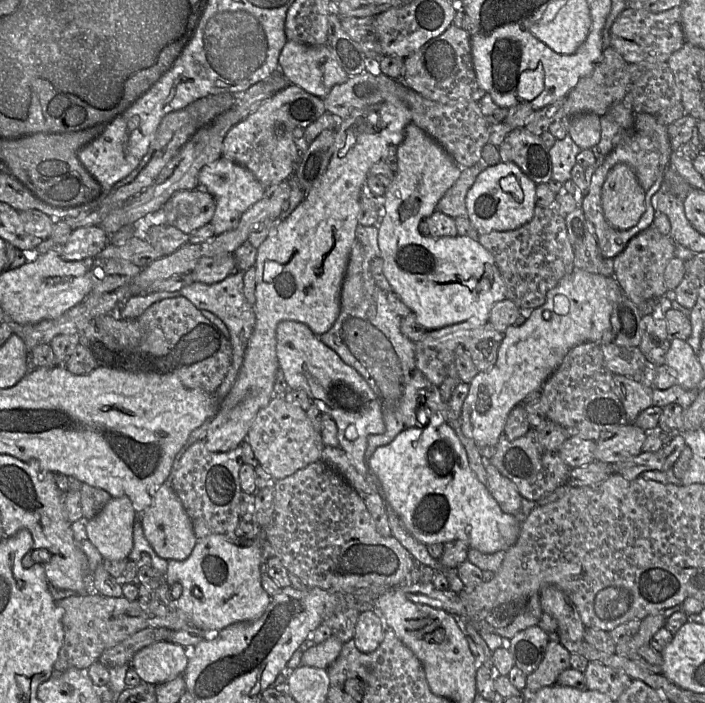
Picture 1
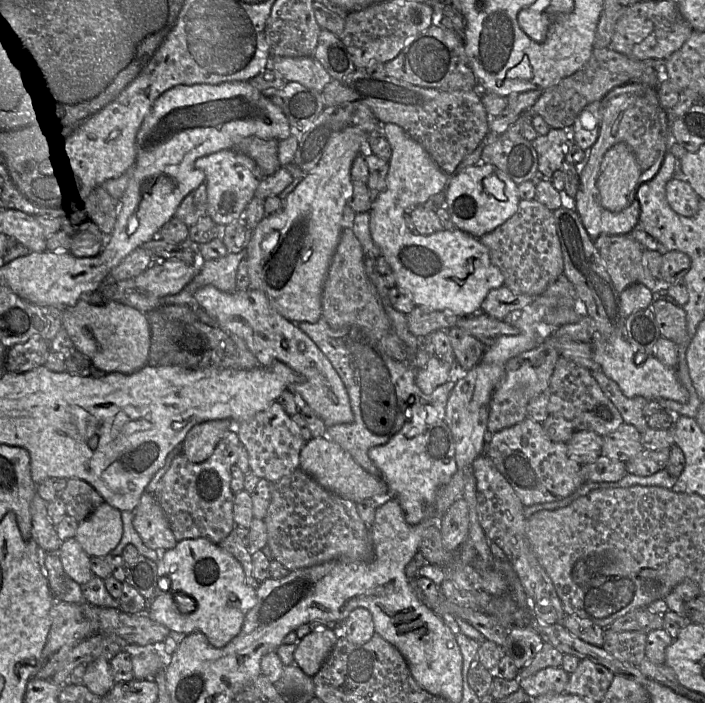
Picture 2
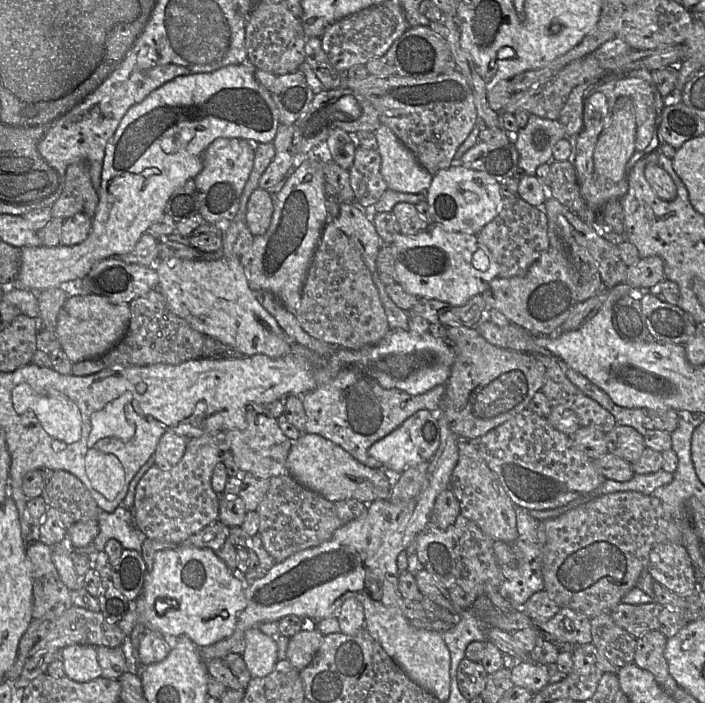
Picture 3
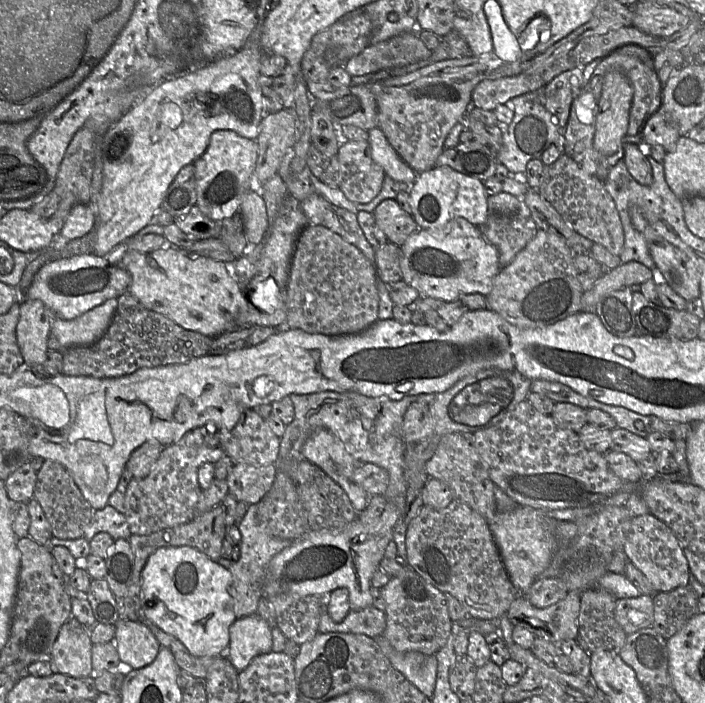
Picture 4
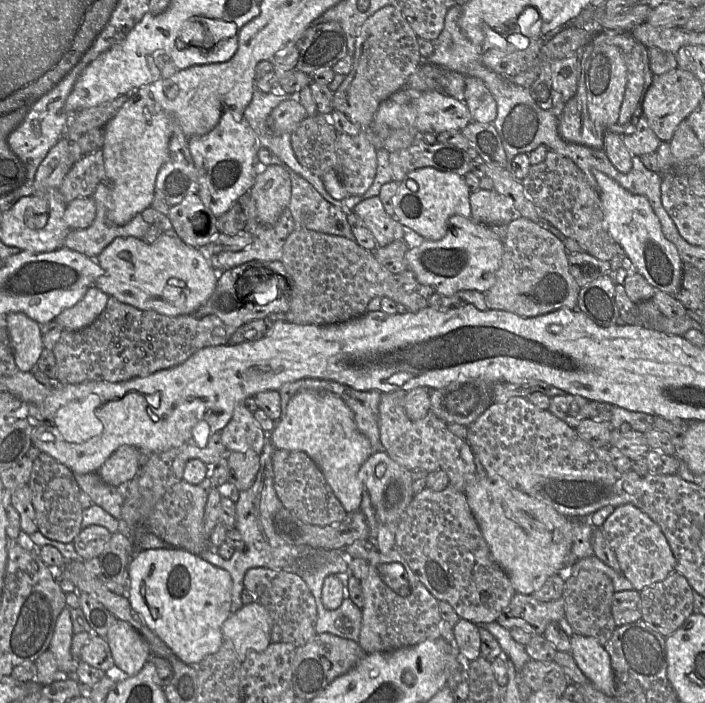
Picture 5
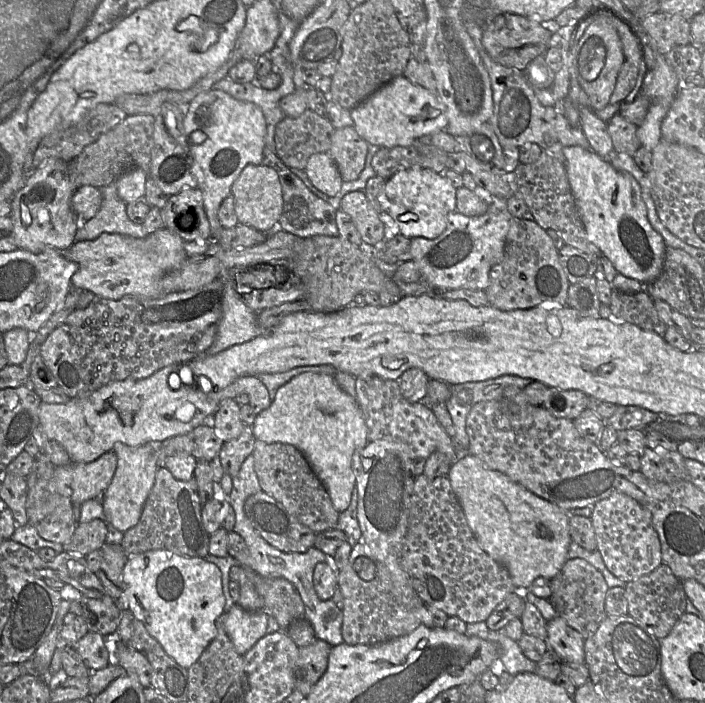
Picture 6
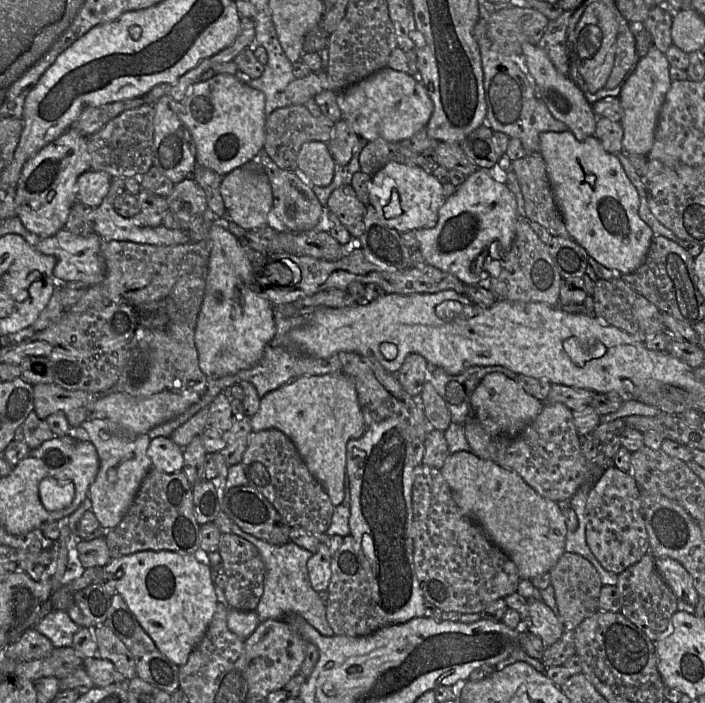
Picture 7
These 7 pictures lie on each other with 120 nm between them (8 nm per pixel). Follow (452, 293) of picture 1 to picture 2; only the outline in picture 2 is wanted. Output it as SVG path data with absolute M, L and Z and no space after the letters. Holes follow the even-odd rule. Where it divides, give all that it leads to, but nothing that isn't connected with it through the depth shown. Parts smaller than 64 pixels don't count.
M394 124L382 125L382 133L389 142L392 155L386 187L374 199L370 210L370 232L379 246L381 255L389 263L395 278L395 286L404 291L415 304L432 310L449 311L459 317L468 317L478 313L488 292L504 285L504 276L491 261L488 249L479 239L455 228L442 229L429 235L410 231L404 221L405 214L416 206L422 206L431 196L446 189L450 175L444 173L434 162L424 147L408 135L403 128Z

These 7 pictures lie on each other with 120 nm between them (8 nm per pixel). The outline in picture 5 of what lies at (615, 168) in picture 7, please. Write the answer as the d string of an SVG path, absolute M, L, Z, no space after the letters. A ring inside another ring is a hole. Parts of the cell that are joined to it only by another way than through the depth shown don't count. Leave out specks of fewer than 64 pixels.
M591 170L596 182L604 214L604 223L610 235L621 246L633 268L654 288L675 295L681 286L683 261L675 245L662 233L650 202L645 196L629 192L605 173Z

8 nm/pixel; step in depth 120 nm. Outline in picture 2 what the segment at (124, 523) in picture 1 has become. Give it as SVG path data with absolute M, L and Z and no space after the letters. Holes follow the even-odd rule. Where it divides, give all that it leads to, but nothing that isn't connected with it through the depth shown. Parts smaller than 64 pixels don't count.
M104 502L79 523L74 538L90 557L103 557L117 547L122 535L121 511Z

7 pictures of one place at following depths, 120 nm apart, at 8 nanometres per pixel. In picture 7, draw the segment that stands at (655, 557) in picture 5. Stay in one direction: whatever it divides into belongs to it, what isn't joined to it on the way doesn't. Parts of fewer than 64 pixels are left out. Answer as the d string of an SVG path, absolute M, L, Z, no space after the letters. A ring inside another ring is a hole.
M610 466L592 485L586 504L586 542L603 568L616 575L650 552L641 491L630 474Z

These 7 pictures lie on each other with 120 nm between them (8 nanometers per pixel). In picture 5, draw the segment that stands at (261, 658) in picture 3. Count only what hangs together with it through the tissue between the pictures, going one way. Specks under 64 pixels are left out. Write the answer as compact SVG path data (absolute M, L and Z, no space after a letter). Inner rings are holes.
M248 603L232 613L222 625L222 634L229 641L242 663L251 651L263 651L271 643L274 624L267 610L259 603Z

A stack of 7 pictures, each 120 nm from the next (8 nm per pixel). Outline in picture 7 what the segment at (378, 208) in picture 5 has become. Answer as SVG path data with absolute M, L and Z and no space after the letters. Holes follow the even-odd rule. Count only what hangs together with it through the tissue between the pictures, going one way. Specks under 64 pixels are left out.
M350 185L337 187L329 196L327 208L337 216L353 239L362 234L365 205L357 198Z

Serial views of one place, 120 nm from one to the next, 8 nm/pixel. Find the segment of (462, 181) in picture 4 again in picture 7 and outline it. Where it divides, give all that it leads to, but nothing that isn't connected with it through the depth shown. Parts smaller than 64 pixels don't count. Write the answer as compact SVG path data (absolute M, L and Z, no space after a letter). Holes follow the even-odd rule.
M390 162L371 176L369 202L378 217L390 228L400 233L419 228L433 228L438 221L438 212L445 202L443 184L432 173L418 166Z

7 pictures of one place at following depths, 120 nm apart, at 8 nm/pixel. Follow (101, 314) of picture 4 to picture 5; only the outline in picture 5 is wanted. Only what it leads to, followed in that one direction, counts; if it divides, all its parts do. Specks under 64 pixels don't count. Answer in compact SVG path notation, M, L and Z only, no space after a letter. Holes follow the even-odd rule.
M96 286L90 287L73 307L64 310L55 321L63 329L77 331L91 325L104 311L109 296Z

